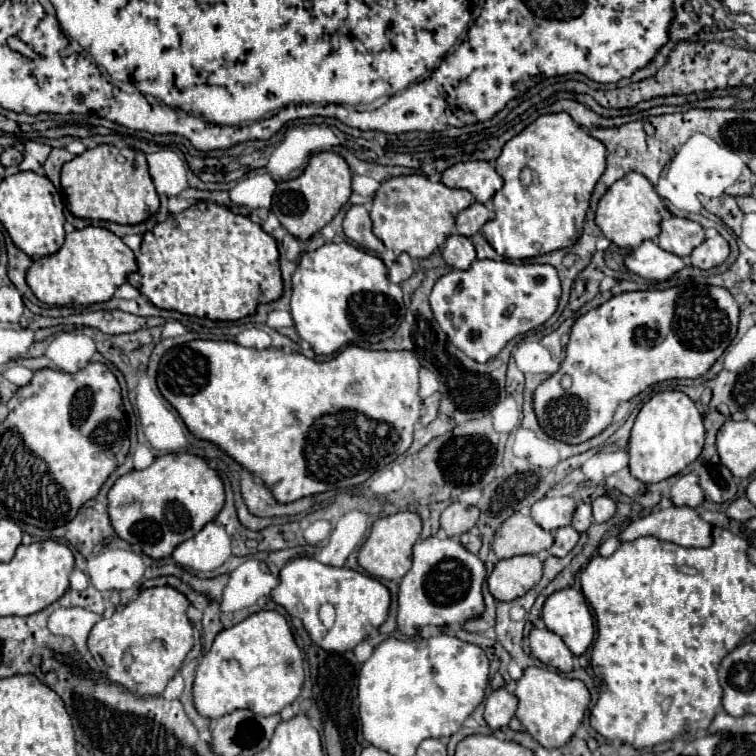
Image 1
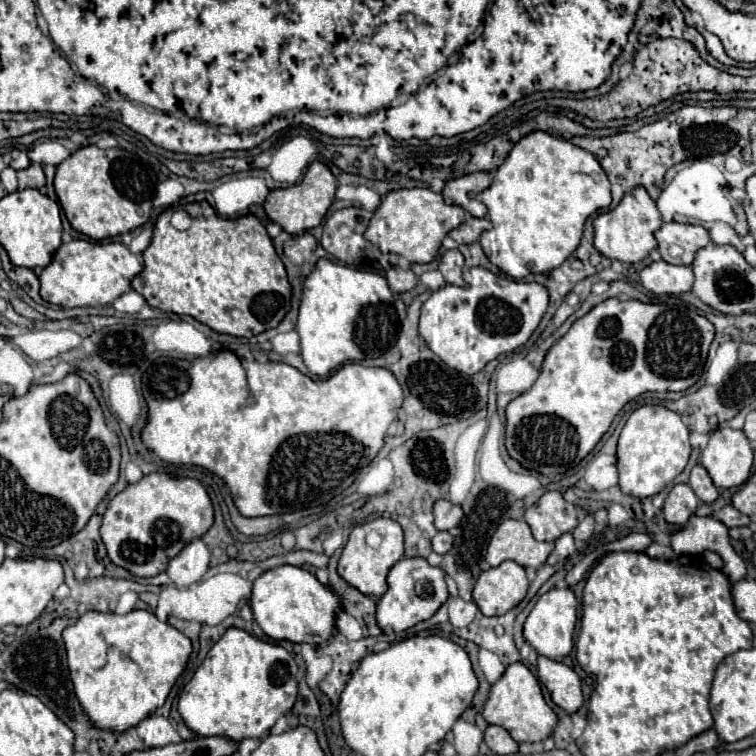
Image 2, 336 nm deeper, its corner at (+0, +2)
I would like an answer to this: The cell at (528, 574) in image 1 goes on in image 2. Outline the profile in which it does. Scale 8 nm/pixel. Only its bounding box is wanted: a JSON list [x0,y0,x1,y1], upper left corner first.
[472,561,528,617]

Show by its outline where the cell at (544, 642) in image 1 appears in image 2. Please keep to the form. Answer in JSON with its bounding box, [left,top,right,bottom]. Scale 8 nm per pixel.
[538,655,584,713]

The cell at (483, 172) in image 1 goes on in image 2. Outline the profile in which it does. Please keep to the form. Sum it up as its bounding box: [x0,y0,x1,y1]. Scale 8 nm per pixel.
[442,173,492,217]

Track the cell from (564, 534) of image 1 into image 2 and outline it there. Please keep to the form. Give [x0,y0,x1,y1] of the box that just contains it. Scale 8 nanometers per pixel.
[554,533,576,559]

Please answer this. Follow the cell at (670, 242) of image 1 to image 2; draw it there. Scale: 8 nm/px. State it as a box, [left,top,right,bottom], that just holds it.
[656,221,710,265]

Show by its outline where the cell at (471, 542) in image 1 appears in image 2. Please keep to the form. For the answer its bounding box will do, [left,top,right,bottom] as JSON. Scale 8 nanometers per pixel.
[432,531,454,555]

